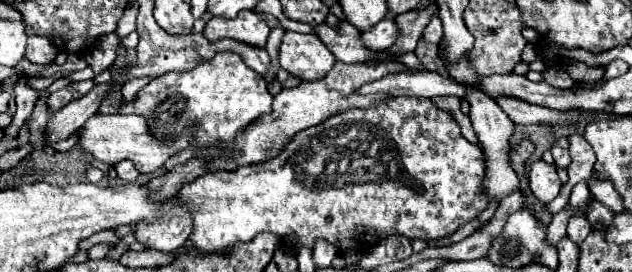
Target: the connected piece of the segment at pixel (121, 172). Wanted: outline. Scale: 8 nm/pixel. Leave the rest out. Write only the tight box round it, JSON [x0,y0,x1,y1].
[115,161,139,181]

